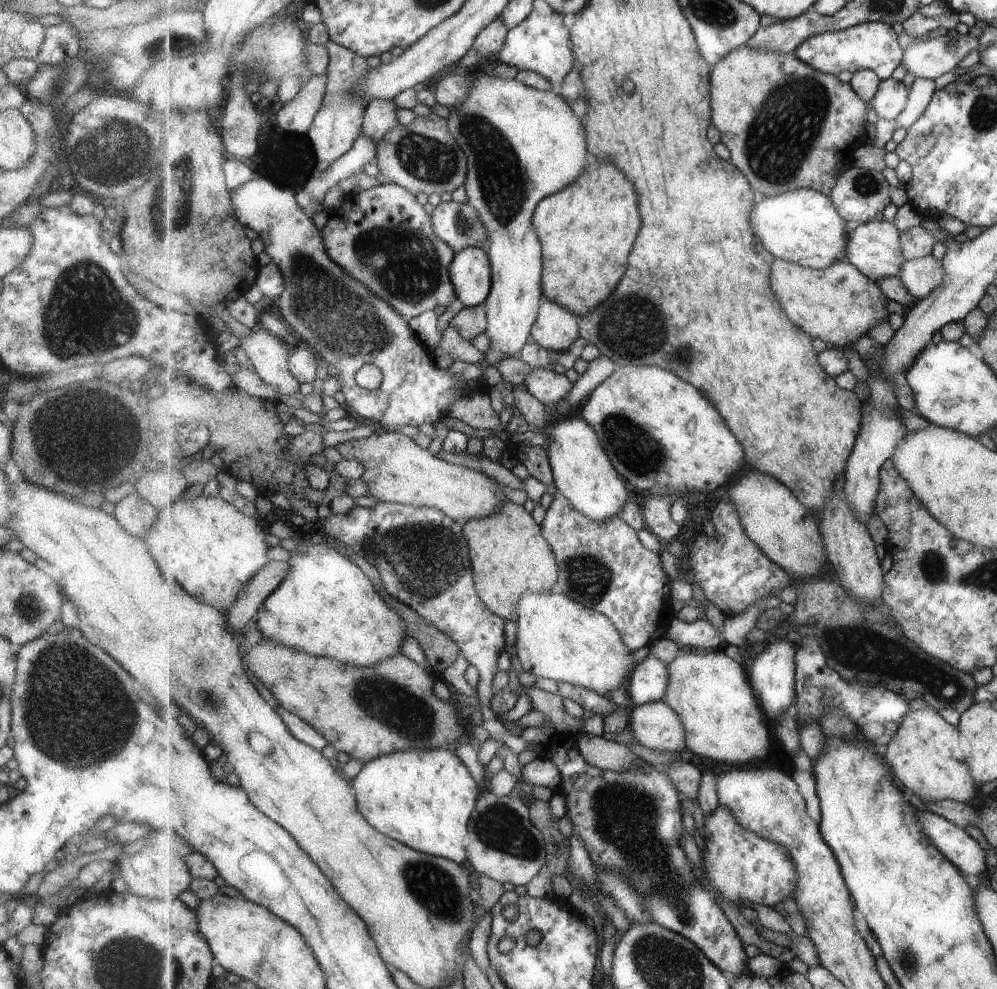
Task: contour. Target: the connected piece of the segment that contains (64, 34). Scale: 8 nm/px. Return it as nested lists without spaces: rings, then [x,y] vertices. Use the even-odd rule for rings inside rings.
[[[65,23],[46,28],[39,50],[34,56],[38,65],[56,65],[80,52],[78,34]]]

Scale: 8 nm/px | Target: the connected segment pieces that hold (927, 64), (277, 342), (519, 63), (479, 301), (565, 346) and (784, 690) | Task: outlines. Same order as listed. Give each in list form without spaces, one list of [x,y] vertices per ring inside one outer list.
[[[943,31],[939,37],[935,37],[930,41],[917,41],[909,45],[904,50],[904,57],[902,58],[902,64],[906,68],[907,72],[915,75],[916,78],[923,77],[926,79],[937,80],[939,76],[943,76],[945,72],[953,70],[955,66],[961,64],[961,60],[971,52],[971,50],[980,50],[980,37],[957,34],[957,36],[951,36],[948,32]]]
[[[259,322],[242,339],[239,336],[241,334],[236,333],[239,346],[245,350],[256,373],[266,383],[274,386],[280,394],[300,392],[302,384],[291,372],[289,357],[292,348],[287,343],[263,328]]]
[[[533,11],[525,22],[513,27],[507,35],[505,46],[500,50],[498,58],[505,64],[514,66],[520,71],[533,71],[560,88],[568,74],[576,66],[570,29],[563,24],[563,15],[557,13],[555,18],[541,16]]]
[[[466,248],[456,252],[449,266],[449,278],[462,308],[485,306],[492,291],[492,260],[488,251]]]
[[[544,299],[532,330],[532,338],[555,354],[569,351],[579,338],[579,317],[568,308]]]
[[[783,636],[783,640],[773,640],[770,637],[767,646],[754,659],[753,667],[750,668],[749,676],[752,677],[753,689],[760,703],[764,705],[767,720],[783,716],[788,712],[791,704],[796,700],[796,654],[797,647],[795,642],[792,642]]]

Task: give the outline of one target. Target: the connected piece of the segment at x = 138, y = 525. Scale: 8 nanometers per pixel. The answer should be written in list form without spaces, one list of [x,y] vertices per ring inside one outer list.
[[[131,492],[115,504],[113,518],[117,520],[119,528],[123,528],[127,534],[143,538],[155,520],[155,508],[143,500],[139,504],[139,496]]]

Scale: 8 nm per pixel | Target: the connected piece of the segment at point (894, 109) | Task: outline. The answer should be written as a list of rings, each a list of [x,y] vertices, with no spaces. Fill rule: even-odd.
[[[893,78],[882,79],[871,104],[881,119],[897,120],[907,108],[910,89]]]

